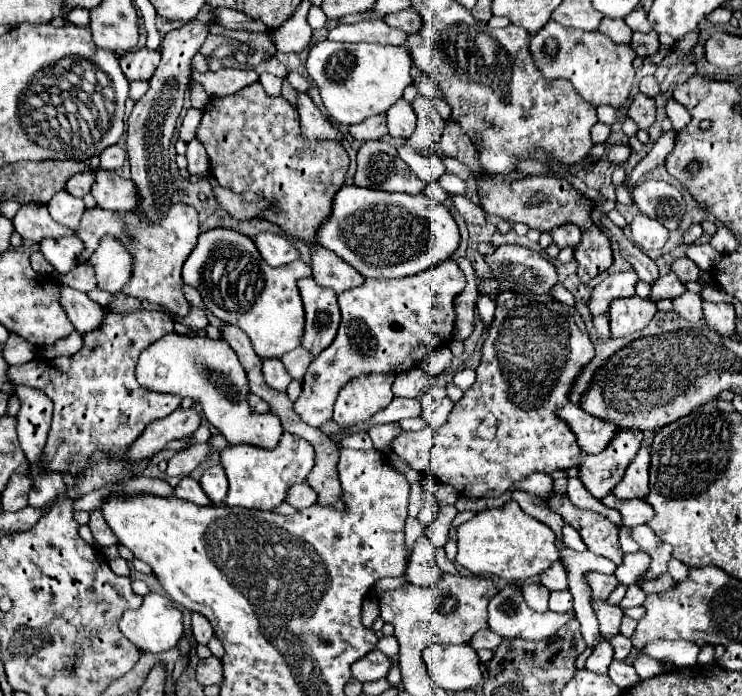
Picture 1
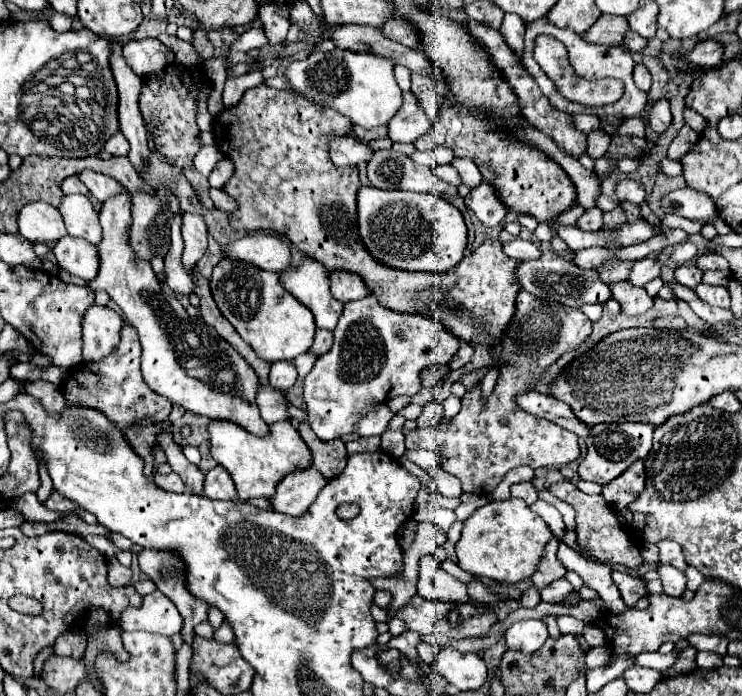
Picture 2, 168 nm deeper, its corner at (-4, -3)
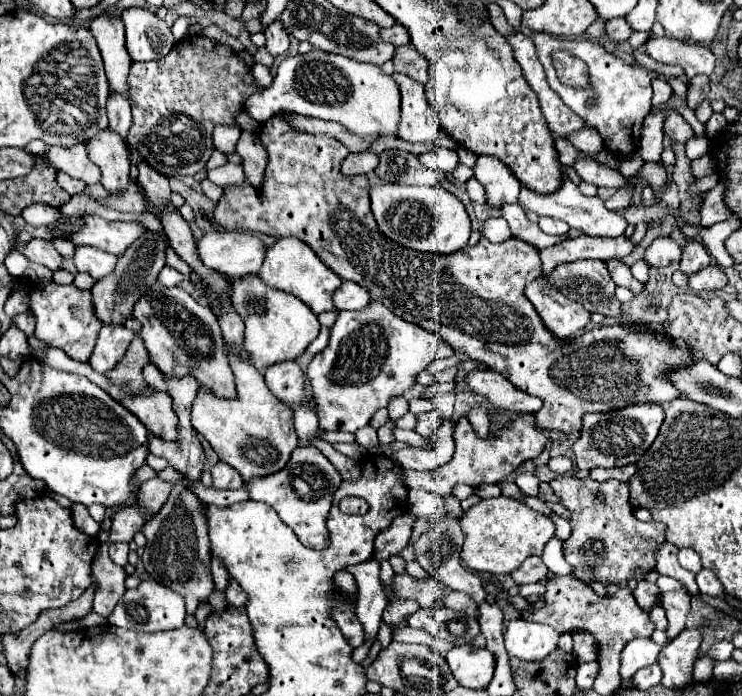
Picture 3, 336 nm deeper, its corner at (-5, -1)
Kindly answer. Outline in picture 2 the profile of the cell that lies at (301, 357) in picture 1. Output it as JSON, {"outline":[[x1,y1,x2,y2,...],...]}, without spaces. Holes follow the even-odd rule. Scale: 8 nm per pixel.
{"outline":[[318,329,318,331,316,331,314,345,312,345,312,349,310,349,310,351,314,351,316,355,326,353,326,351,332,347,332,339,334,339,332,331,328,331,328,329]]}

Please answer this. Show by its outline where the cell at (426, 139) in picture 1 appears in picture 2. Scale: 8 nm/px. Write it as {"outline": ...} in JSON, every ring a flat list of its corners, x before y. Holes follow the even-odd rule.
{"outline":[[412,75,412,89,416,99,424,105,428,117,436,123,442,109,442,95,434,83,434,79,426,79,426,75]]}

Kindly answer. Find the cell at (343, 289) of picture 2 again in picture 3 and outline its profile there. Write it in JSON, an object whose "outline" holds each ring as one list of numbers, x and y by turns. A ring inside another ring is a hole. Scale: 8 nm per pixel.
{"outline":[[343,281,341,287,333,295,333,301,335,301,337,311,363,309,371,301,371,295,363,287,355,285,353,281]]}

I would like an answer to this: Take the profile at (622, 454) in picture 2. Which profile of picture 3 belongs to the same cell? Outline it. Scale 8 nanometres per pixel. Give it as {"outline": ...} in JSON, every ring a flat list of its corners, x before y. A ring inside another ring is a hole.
{"outline":[[629,405,609,413,587,413,587,417,583,417,581,437,573,445,575,465,579,469,591,471,595,467,609,469,637,463,657,437,663,417,665,411,661,405]]}

